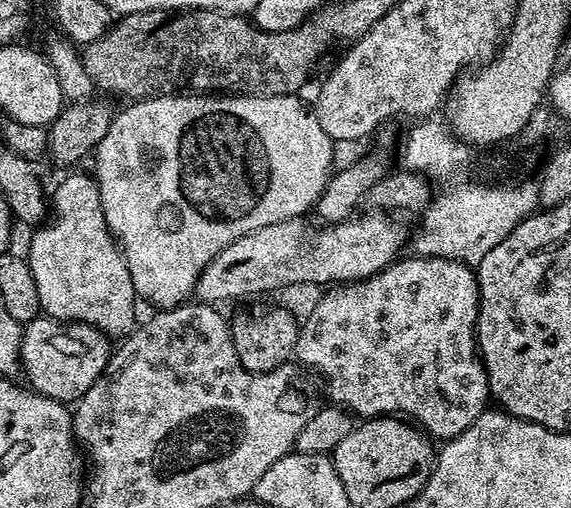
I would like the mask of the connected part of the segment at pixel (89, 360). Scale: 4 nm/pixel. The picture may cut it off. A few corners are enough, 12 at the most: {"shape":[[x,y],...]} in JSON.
{"shape":[[39,316],[22,331],[21,373],[77,403],[112,353],[102,331]]}

